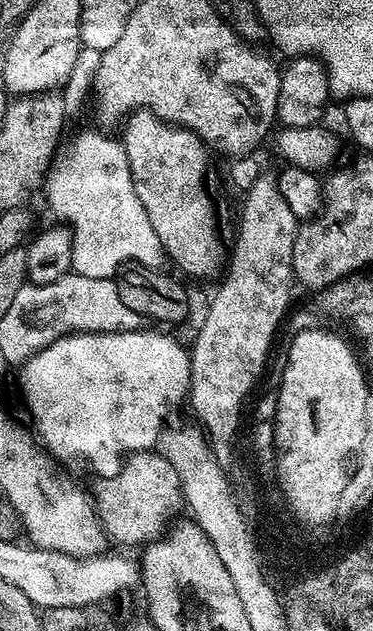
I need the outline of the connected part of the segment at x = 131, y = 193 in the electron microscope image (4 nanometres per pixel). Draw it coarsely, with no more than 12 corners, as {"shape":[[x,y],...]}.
{"shape":[[84,131],[57,152],[48,205],[72,272],[113,278],[167,253],[121,142]]}

